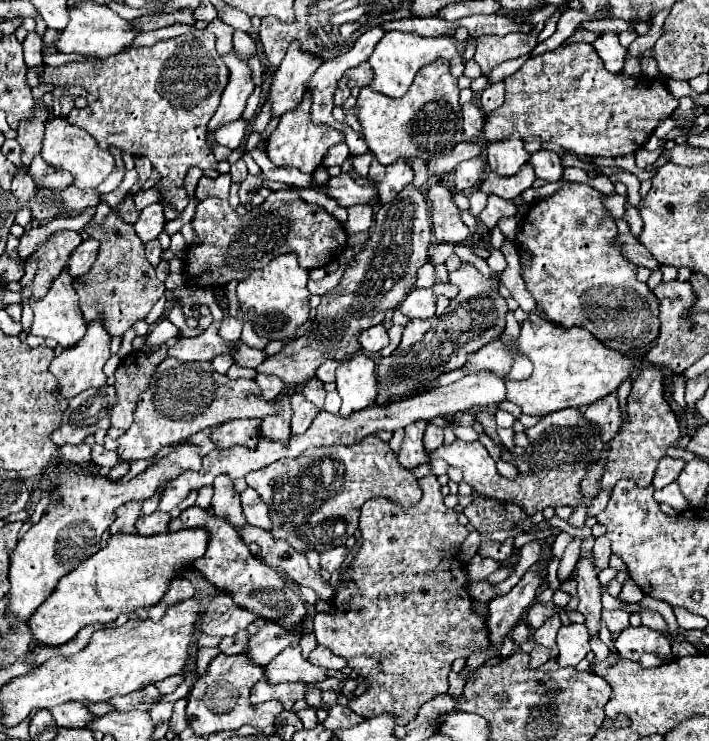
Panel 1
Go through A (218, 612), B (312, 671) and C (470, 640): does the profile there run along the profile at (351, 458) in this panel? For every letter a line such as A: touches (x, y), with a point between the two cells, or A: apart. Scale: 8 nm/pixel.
A: apart
B: apart
C: touches (393, 501)

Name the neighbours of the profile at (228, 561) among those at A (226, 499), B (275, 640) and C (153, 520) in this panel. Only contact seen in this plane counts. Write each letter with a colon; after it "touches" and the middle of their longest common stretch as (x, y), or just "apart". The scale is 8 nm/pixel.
A: touches (225, 521)
B: touches (281, 625)
C: touches (169, 522)

